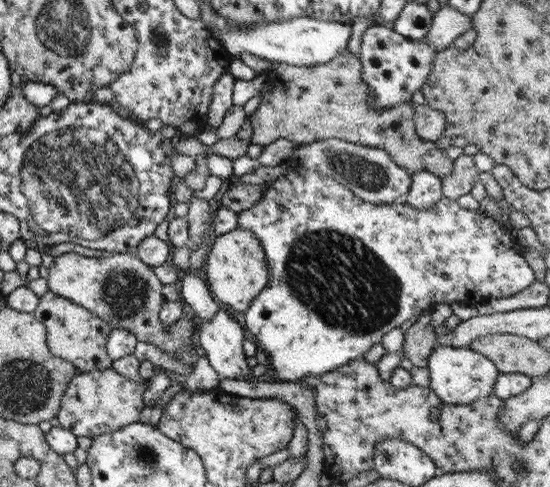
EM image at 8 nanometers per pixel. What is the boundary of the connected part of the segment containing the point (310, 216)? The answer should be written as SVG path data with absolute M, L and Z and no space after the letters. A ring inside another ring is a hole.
M292 157L283 162L286 166L283 174L273 181L273 184L265 191L264 195L246 211L236 214L236 228L246 229L254 233L264 251L267 265L267 282L264 289L252 300L245 309L244 327L246 333L254 342L260 345L262 351L268 354L267 378L278 380L281 383L298 382L308 375L320 376L333 372L346 362L360 358L372 345L380 342L382 335L390 329L398 327L410 317L416 317L424 311L429 311L435 303L465 302L480 304L490 298L505 298L526 289L534 279L532 269L522 258L522 248L512 237L509 230L497 225L496 221L478 211L462 209L456 204L456 200L448 200L441 197L432 208L418 209L410 204L376 205L362 201L349 189L342 187L331 177L320 174L318 171L304 169Z

